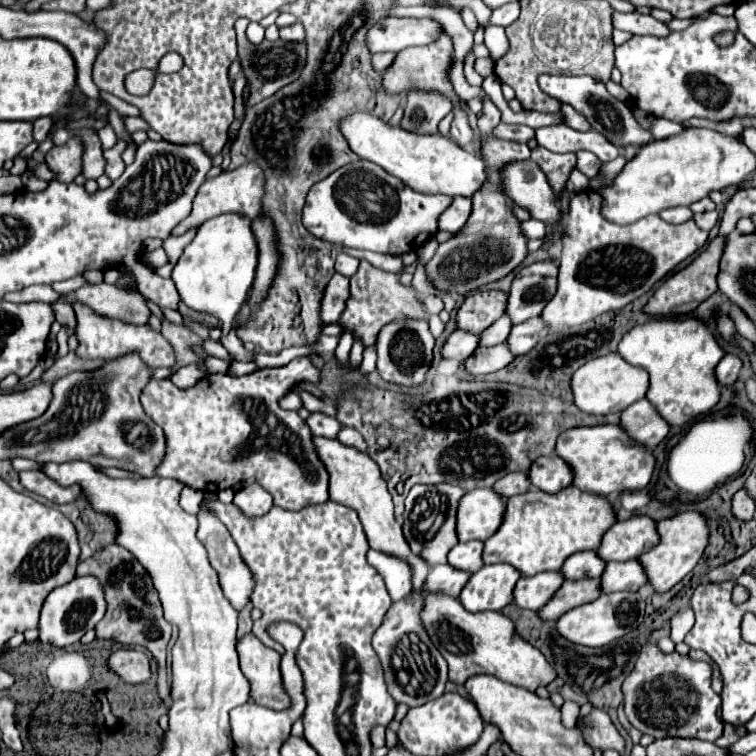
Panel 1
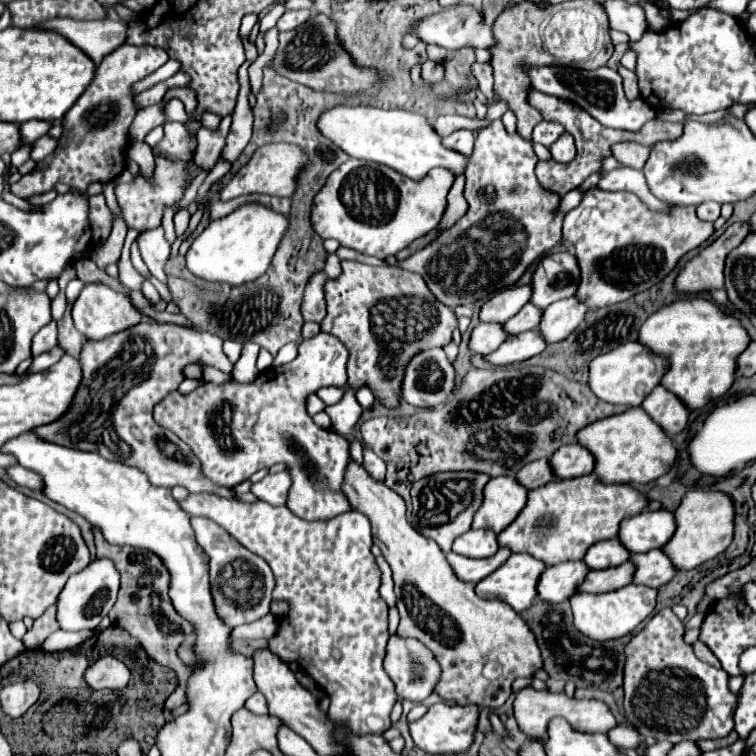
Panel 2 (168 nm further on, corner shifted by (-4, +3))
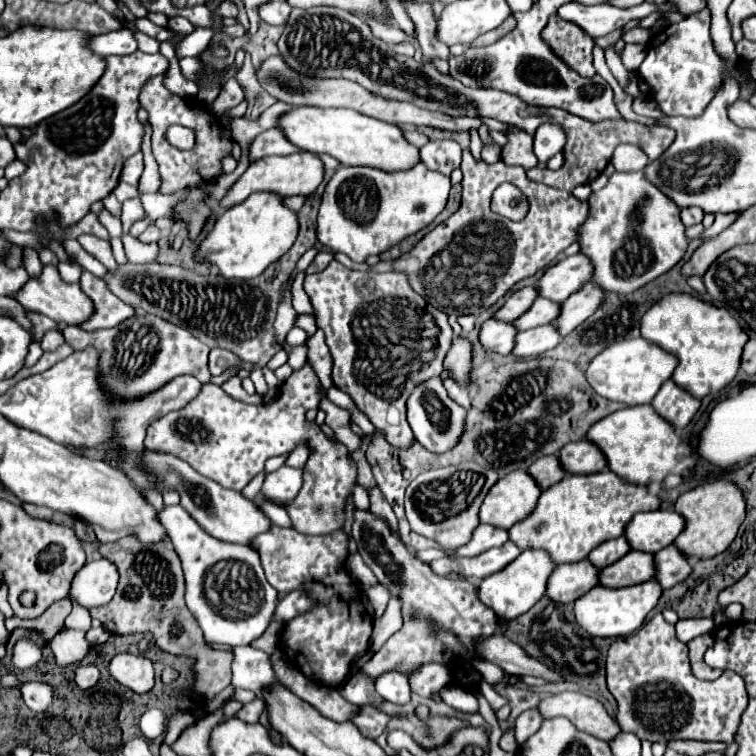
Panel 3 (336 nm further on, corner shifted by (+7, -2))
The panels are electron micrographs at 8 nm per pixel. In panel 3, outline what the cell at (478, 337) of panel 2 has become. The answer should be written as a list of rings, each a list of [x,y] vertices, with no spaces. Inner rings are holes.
[[[489,318],[479,332],[485,350],[497,354],[509,354],[513,350],[515,336],[517,336],[517,328],[511,322],[503,322],[497,318]]]

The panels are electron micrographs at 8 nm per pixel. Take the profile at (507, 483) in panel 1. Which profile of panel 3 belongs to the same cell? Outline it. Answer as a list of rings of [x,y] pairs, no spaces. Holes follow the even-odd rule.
[[[555,454],[553,456],[545,456],[545,458],[537,460],[537,462],[533,462],[527,468],[527,472],[537,480],[541,490],[549,488],[551,484],[557,484],[565,476],[565,470],[563,470],[563,466],[559,462],[559,456],[555,456]]]

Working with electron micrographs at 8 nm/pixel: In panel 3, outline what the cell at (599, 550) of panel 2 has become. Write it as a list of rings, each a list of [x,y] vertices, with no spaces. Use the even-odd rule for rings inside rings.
[[[625,536],[621,538],[613,538],[613,540],[607,540],[603,544],[599,544],[591,554],[589,554],[589,560],[593,560],[593,564],[597,564],[599,568],[605,568],[613,562],[617,562],[619,558],[623,558],[627,552],[629,552],[629,542]]]

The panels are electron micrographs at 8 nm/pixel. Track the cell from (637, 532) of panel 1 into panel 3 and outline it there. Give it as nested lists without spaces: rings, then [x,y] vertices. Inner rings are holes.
[[[655,510],[635,514],[627,524],[625,536],[633,550],[659,552],[661,548],[673,544],[679,532],[685,528],[685,518],[675,510]]]

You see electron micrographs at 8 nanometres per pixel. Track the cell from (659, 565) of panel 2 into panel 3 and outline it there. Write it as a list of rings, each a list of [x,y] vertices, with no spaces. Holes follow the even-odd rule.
[[[675,544],[669,548],[663,548],[655,554],[655,566],[657,566],[657,580],[663,588],[671,588],[679,582],[683,582],[691,574],[691,564],[685,554],[679,552]]]

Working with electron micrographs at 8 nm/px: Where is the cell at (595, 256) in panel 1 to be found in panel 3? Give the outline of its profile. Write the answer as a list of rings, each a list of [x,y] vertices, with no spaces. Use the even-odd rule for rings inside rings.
[[[643,170],[613,172],[609,176],[607,186],[589,196],[589,206],[591,206],[591,214],[589,214],[589,220],[581,228],[579,244],[581,244],[581,252],[585,256],[589,256],[595,266],[593,282],[599,284],[607,292],[617,292],[617,294],[635,292],[637,288],[645,286],[647,282],[669,272],[687,252],[685,226],[679,218],[677,204],[673,204],[673,200],[669,200],[657,186],[649,184],[649,180],[645,180]]]

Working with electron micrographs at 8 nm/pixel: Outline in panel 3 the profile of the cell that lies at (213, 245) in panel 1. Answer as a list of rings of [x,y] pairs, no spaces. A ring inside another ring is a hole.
[[[255,192],[247,200],[243,200],[237,206],[231,206],[223,216],[217,218],[213,230],[205,238],[205,242],[199,246],[197,260],[207,260],[219,268],[219,274],[225,278],[257,278],[269,264],[279,260],[297,240],[297,212],[289,210],[283,204],[283,198],[275,192]]]

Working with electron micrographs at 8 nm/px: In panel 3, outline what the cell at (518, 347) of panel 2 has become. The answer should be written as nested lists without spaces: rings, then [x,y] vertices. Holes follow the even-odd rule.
[[[553,324],[537,326],[525,332],[517,334],[517,344],[513,354],[517,358],[527,358],[527,356],[541,356],[543,352],[555,348],[561,342],[561,336]]]

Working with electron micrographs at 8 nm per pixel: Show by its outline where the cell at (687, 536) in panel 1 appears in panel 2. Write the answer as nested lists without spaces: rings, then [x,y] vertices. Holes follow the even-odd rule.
[[[688,491],[674,511],[676,519],[676,533],[672,539],[662,547],[662,551],[672,559],[672,565],[676,571],[690,571],[708,559],[714,559],[720,555],[732,541],[734,533],[734,507],[732,499],[724,493],[714,493],[714,491]]]

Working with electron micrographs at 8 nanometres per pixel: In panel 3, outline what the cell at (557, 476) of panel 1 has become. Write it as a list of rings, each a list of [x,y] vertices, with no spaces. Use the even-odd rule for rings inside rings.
[[[591,440],[567,444],[561,452],[561,464],[569,474],[593,474],[605,470],[605,456]]]

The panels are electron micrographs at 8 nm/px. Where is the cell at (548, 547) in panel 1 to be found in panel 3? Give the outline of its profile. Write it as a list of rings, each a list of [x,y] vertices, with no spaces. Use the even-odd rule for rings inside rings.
[[[615,472],[567,474],[561,482],[543,490],[535,512],[511,526],[509,538],[521,550],[547,550],[557,564],[563,564],[559,560],[583,560],[597,544],[623,536],[625,526],[637,512],[657,510],[659,506],[659,496],[649,494],[647,486],[629,484]]]

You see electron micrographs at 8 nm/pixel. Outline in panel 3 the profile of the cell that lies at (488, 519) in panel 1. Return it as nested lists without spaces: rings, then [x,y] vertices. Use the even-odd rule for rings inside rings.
[[[525,470],[509,472],[503,476],[485,496],[479,518],[483,524],[499,528],[511,528],[519,520],[525,520],[541,496],[539,484]]]

